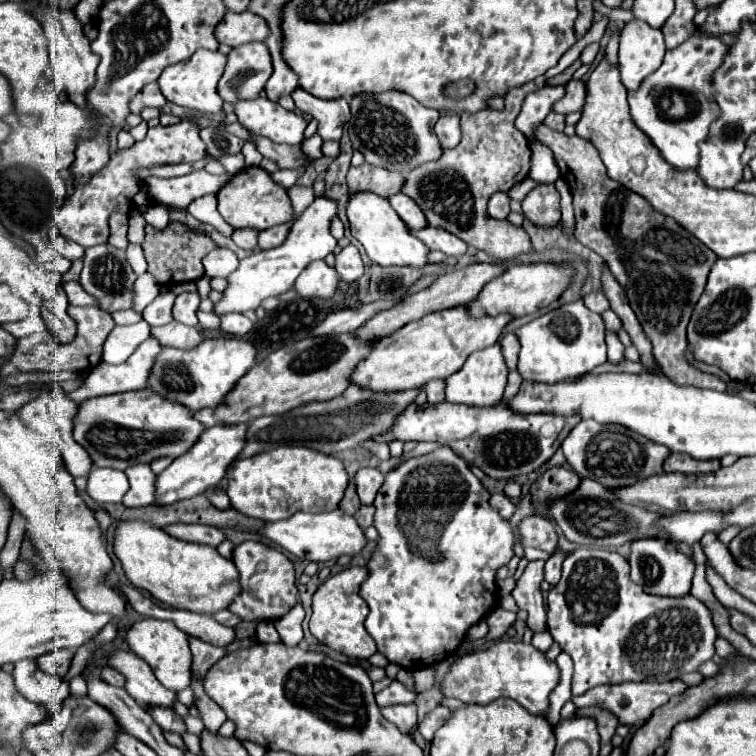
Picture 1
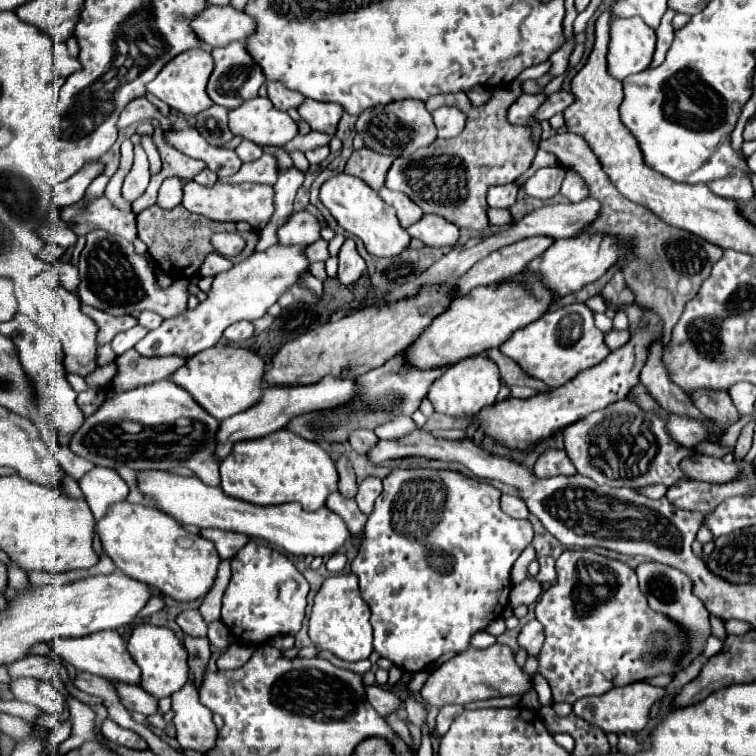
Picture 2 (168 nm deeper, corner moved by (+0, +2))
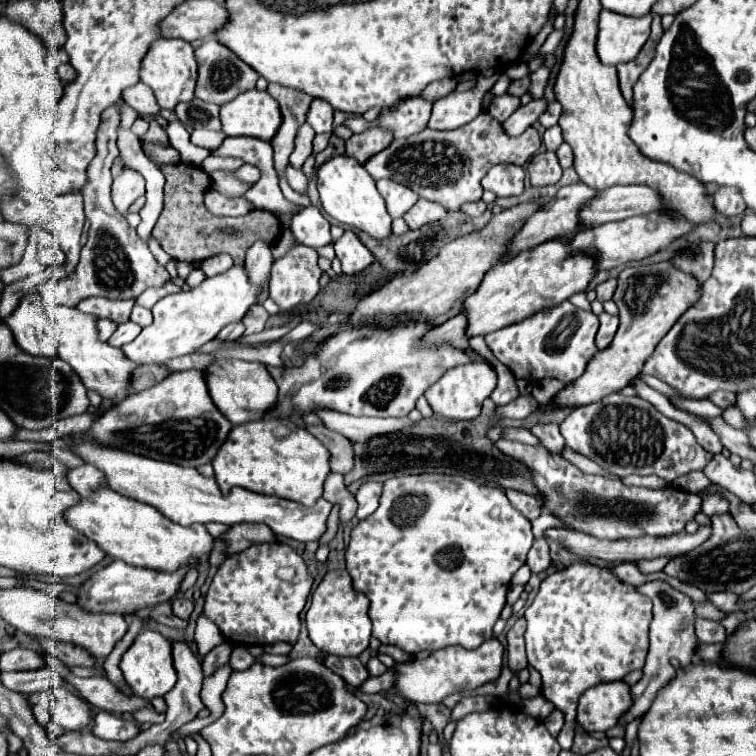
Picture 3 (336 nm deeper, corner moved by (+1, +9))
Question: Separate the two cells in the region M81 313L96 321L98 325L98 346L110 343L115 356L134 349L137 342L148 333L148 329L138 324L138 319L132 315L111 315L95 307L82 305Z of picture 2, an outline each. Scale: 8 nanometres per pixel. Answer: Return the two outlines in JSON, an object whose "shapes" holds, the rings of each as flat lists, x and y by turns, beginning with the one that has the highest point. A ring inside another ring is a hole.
{"shapes":[[[82,305,80,310,82,314,96,321,98,325,96,340,98,346,110,343,118,333,128,331,128,329,138,325,138,319,135,319,132,314,116,316,105,313,105,311,100,309,95,309,95,307,88,307,87,305]],[[136,325,135,327,118,333,114,339,110,341,110,345,115,353,115,356,125,353,129,349,134,349,137,342,141,341,142,337,148,333,148,329,141,325]]]}

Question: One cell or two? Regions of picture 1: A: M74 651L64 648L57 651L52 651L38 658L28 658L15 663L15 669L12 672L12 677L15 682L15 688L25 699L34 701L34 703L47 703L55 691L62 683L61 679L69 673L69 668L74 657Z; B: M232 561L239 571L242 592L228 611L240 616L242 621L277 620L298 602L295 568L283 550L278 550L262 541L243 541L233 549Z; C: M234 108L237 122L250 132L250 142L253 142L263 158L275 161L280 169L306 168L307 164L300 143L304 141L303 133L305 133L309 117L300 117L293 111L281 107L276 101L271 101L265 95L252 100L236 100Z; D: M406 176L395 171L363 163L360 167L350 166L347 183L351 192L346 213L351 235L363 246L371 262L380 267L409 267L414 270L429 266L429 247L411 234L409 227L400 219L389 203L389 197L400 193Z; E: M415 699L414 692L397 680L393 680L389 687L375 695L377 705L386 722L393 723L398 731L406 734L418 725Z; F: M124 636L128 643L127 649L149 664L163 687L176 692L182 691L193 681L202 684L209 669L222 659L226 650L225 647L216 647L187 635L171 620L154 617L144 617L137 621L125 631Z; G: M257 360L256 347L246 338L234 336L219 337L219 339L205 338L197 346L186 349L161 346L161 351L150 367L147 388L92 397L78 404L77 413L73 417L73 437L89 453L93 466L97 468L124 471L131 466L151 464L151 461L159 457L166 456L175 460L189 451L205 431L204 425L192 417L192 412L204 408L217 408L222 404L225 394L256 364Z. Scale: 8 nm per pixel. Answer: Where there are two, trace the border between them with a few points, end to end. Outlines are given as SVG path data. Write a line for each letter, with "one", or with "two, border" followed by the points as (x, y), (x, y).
A: two, border (35, 658), (34, 661), (42, 670), (47, 670), (60, 680)
B: one
C: two, border (250, 132), (252, 131), (277, 143), (299, 145)
D: two, border (351, 193), (368, 191), (388, 200)
E: two, border (413, 703), (391, 704), (380, 708)
F: two, border (190, 636), (188, 641), (191, 654), (191, 678), (193, 680)
G: two, border (147, 388), (171, 402), (177, 402), (192, 411)

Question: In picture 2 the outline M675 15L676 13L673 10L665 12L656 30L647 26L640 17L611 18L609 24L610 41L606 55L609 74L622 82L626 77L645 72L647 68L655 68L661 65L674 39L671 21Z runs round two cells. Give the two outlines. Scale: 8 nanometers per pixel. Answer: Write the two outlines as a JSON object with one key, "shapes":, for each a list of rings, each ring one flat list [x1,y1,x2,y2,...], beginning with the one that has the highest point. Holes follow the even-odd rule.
{"shapes":[[[668,10,661,18,660,25,656,29,656,49,649,68,658,67,665,60,666,53,674,39,674,29,671,21,675,15,676,13,673,10]],[[640,17,611,18,609,29,606,55,609,74,622,82,626,77,645,72,656,49,656,30]]]}

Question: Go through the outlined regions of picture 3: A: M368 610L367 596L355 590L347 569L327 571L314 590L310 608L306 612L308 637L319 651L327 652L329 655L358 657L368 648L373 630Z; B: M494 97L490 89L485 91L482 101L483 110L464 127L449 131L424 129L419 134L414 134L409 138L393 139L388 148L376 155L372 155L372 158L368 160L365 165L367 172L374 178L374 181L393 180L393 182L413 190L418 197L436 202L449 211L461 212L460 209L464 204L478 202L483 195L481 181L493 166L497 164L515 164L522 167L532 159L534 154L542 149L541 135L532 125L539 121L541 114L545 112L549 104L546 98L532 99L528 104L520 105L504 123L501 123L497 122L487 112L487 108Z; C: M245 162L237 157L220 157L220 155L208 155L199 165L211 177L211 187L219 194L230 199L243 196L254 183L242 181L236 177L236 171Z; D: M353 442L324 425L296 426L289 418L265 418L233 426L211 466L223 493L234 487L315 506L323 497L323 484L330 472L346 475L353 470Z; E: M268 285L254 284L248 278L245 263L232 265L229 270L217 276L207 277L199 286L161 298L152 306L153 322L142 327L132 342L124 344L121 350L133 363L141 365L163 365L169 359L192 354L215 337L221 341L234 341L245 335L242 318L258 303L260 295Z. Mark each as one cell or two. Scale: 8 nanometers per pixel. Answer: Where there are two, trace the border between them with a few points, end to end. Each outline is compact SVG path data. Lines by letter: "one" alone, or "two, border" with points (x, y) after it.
A: one
B: two, border (502, 123), (503, 129), (512, 136), (522, 133), (531, 126)
C: two, border (235, 171), (216, 169), (209, 175)
D: two, border (305, 426), (330, 454), (329, 465), (331, 470)
E: two, border (241, 321), (228, 323), (217, 336)

